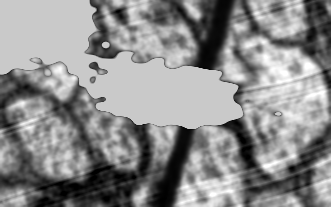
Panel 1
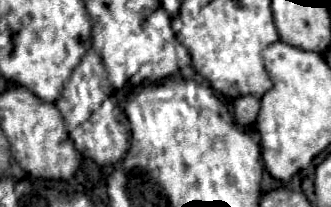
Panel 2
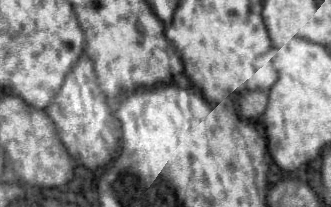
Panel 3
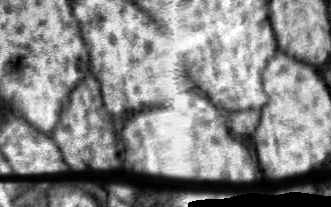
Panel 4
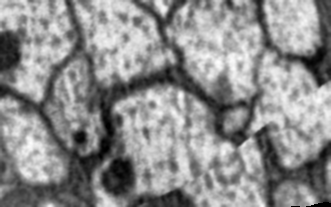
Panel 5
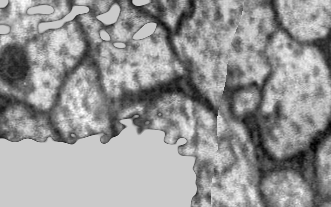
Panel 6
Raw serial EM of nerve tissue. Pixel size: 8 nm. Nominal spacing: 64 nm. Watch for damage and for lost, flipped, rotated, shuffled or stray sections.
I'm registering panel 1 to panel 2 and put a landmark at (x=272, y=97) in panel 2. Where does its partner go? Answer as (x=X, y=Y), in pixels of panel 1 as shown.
(x=252, y=90)

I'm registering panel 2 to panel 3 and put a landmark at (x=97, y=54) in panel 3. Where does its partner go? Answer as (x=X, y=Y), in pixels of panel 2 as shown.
(x=104, y=47)

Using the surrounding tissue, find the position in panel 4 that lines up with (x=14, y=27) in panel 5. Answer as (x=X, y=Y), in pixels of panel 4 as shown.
(x=24, y=47)

